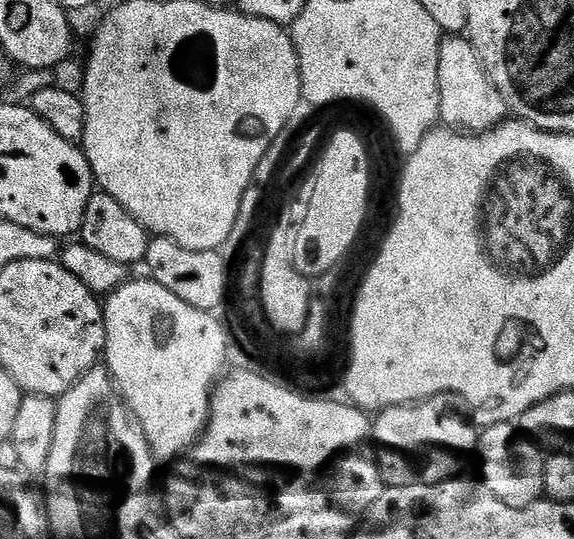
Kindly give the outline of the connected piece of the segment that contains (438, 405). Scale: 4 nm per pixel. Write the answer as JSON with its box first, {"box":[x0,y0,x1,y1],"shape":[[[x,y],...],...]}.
{"box":[372,398,480,485],"shape":[[[431,398],[416,404],[383,408],[373,417],[372,440],[376,445],[378,469],[387,485],[438,484],[463,471],[462,463],[469,452],[471,455],[475,451],[480,432],[469,419],[466,421],[444,401]]]}

